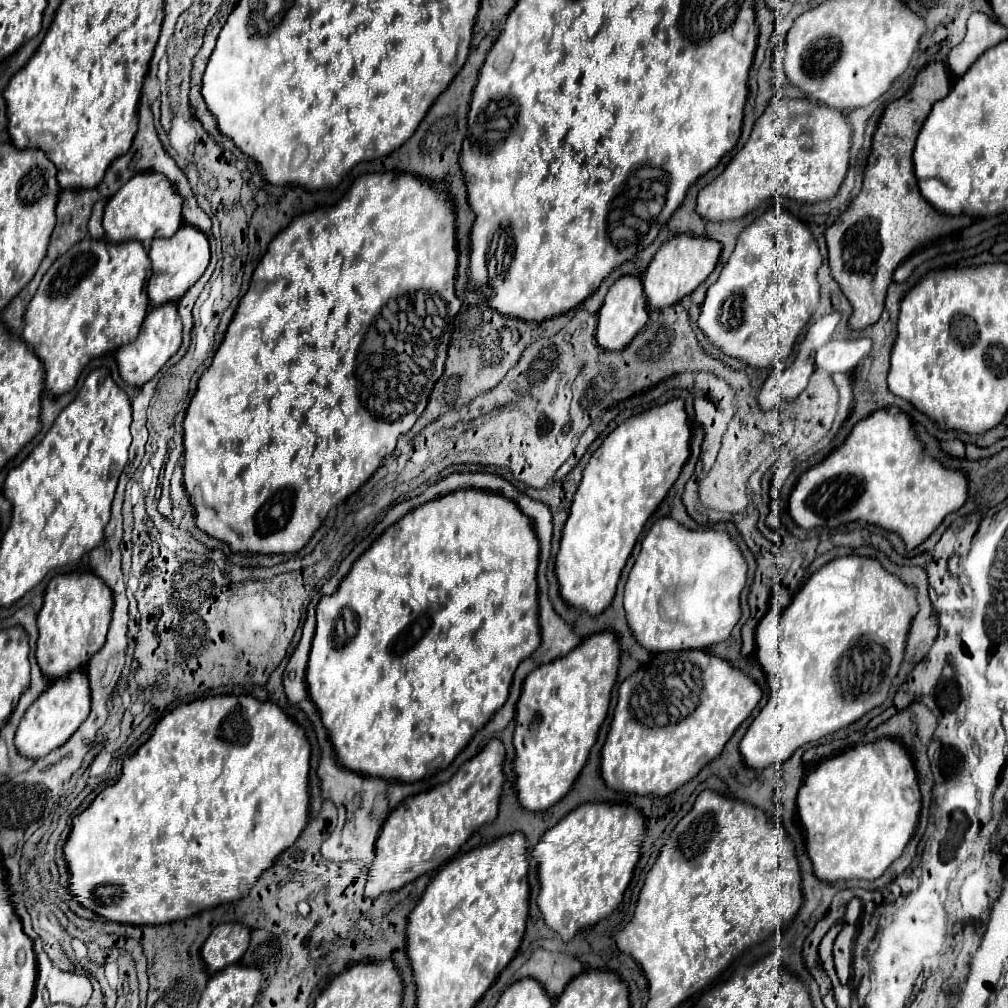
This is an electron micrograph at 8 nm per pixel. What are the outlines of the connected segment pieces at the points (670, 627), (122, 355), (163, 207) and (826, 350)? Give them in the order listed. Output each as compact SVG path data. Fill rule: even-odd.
M672 517L658 519L642 541L642 551L628 575L624 589L624 611L636 641L652 653L708 649L714 643L726 641L742 615L740 593L746 587L746 573L748 563L742 557L740 547L726 531L690 531ZM694 583L700 585L700 593L704 597L712 597L712 605L700 605L700 609L706 613L704 619L690 623L662 621L658 607L666 605L668 589Z
M164 303L158 307L152 307L142 323L142 331L138 333L136 341L122 345L116 353L120 377L134 387L142 387L142 383L150 381L162 367L164 363L178 351L182 343L182 323L176 311L176 303Z
M138 173L134 175L114 197L108 199L104 211L104 231L106 239L112 243L122 241L142 241L148 245L154 237L170 237L182 227L182 197L176 195L174 183L158 173Z
M868 337L862 339L844 339L830 341L816 353L816 367L828 373L844 373L852 371L862 357L866 357L872 349Z

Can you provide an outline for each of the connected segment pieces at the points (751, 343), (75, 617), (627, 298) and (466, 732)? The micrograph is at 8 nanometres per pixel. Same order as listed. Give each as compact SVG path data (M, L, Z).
M780 207L770 208L740 233L736 249L724 265L718 281L706 291L706 299L700 307L698 327L722 353L738 357L752 367L768 367L774 361L786 359L792 353L798 335L818 307L820 285L816 281L816 271L820 263L822 257L810 229Z
M68 573L50 579L44 595L44 605L38 613L38 649L36 659L42 673L50 679L68 675L70 671L84 669L90 657L100 651L106 641L108 625L112 619L112 591L98 579L98 575Z
M624 275L622 279L618 279L610 287L602 309L598 311L596 341L600 347L604 347L608 351L624 349L634 339L634 335L646 325L646 321L648 321L648 309L646 309L646 297L644 297L642 281L634 275Z
M460 489L450 495L432 499L422 507L404 515L398 523L388 527L380 539L364 551L348 575L342 579L336 593L322 597L316 607L316 635L312 641L310 661L306 669L306 683L310 689L310 699L320 711L324 727L330 731L330 741L338 755L338 761L350 771L362 775L372 775L380 779L394 779L404 783L414 783L446 769L456 755L468 745L476 731L480 731L492 715L506 703L510 683L516 667L528 659L540 645L540 625L538 625L538 537L526 515L518 511L518 505L494 491L480 489Z

